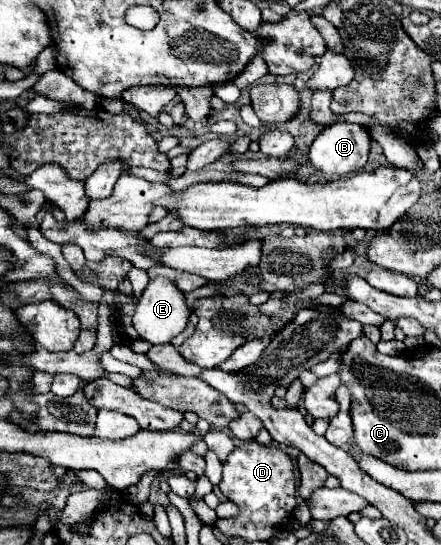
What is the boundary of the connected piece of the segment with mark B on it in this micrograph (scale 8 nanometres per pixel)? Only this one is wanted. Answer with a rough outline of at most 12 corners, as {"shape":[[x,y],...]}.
{"shape":[[332,123],[310,145],[326,175],[364,167],[370,135],[358,123]]}

